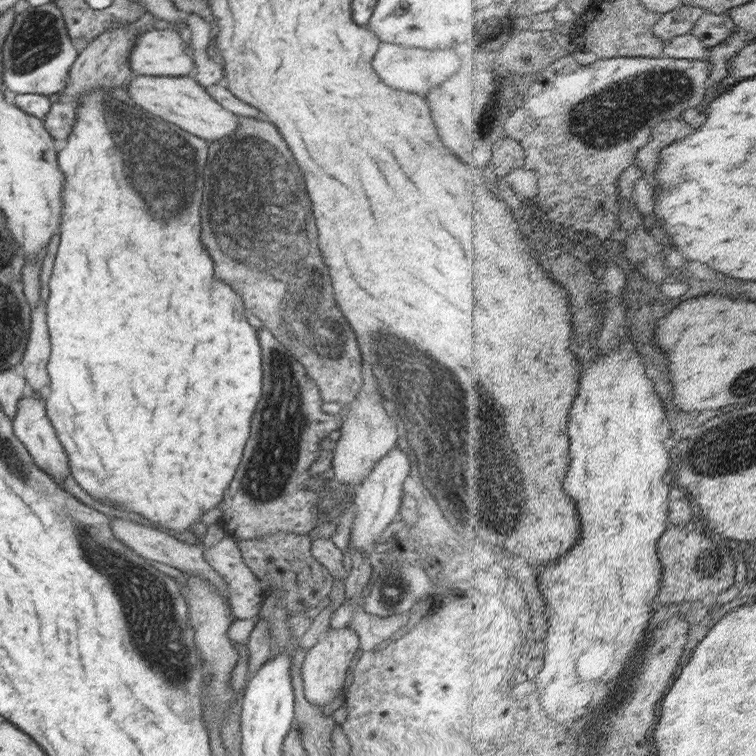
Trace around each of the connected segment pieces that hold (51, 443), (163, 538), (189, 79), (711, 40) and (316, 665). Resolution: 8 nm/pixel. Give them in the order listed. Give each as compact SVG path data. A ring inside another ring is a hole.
M26 392L18 401L18 412L13 416L13 431L28 449L30 456L36 465L45 470L60 486L64 477L71 474L68 464L68 457L64 452L62 443L58 440L54 427L48 418L45 408L45 395Z
M118 517L108 518L111 520L113 534L129 549L142 554L145 559L154 560L154 562L160 562L160 564L168 564L172 566L172 568L178 568L181 572L188 572L189 574L201 576L204 580L207 580L212 586L217 588L217 593L220 596L223 596L223 598L228 600L229 590L226 581L217 570L214 570L214 568L206 562L203 549L200 545L180 541L175 537L168 535L168 533L161 532L152 526L146 527L141 523L129 520L125 521Z
M135 74L130 76L130 81L125 84L125 90L127 90L131 102L208 143L218 142L218 140L230 136L240 126L238 115L218 104L207 93L206 88L194 81L193 76L171 77Z
M705 11L704 16L696 23L694 32L713 49L736 32L736 25L730 12L716 14Z
M349 625L338 630L329 628L325 636L318 640L314 647L308 649L301 670L304 681L304 694L309 702L323 711L326 704L336 700L340 690L347 688L351 671L357 660L356 652L359 651L359 646L358 636Z

